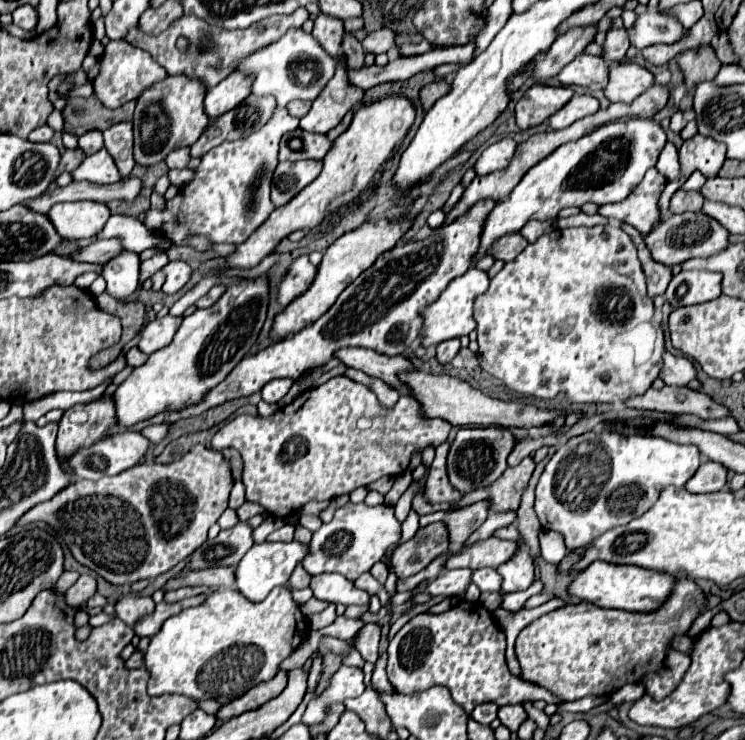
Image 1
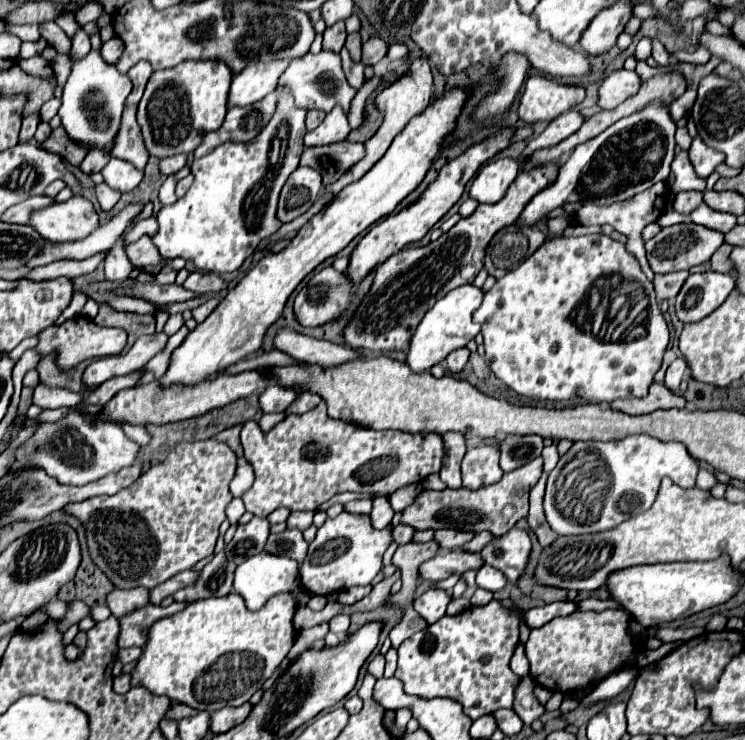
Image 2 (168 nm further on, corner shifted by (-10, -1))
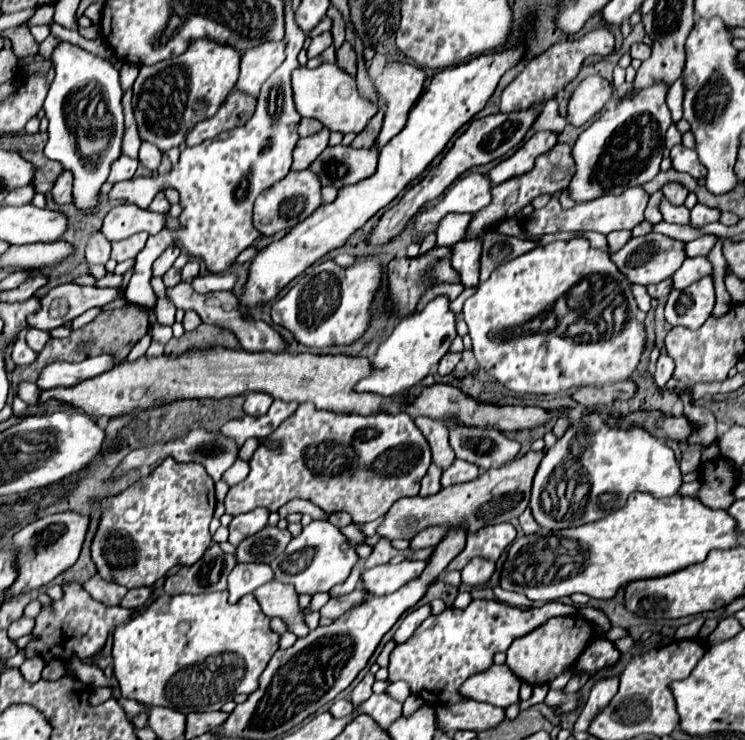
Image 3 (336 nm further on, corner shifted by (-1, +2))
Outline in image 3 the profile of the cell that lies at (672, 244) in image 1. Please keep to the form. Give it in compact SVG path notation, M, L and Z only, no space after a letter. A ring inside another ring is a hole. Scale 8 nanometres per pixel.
M651 232L641 238L631 238L619 252L611 254L611 260L617 264L619 272L623 272L623 276L627 276L629 284L649 286L649 284L657 284L665 278L671 278L673 272L683 264L685 252L683 252L683 242L677 242L663 234Z

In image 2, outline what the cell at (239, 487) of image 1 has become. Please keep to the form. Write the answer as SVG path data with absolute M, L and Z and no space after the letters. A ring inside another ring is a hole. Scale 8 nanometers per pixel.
M238 459L238 473L230 483L230 491L234 497L242 497L254 483L254 471L252 465L246 459Z

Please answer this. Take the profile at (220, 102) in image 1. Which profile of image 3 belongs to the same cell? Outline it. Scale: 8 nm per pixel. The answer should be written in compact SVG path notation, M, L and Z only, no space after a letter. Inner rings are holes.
M285 38L279 42L259 44L259 48L251 48L241 58L241 72L235 88L245 94L257 96L261 84L275 72L275 68L285 60Z

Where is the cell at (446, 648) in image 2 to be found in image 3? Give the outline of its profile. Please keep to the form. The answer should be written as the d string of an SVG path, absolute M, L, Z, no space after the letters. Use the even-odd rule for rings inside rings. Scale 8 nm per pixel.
M473 600L465 610L447 608L439 616L429 616L411 640L393 650L389 680L405 680L415 696L433 706L461 702L465 698L459 696L459 686L469 676L487 670L493 664L493 654L505 652L515 638L535 630L545 620L571 614L577 614L577 608L561 602L547 602L527 610L495 600Z

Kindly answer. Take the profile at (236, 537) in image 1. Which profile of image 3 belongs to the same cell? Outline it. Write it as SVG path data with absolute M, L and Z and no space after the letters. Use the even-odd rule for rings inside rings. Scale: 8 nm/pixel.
M255 508L251 512L235 516L229 524L229 542L233 546L237 546L247 536L253 536L255 532L259 532L261 528L267 526L267 518L269 518L267 508Z

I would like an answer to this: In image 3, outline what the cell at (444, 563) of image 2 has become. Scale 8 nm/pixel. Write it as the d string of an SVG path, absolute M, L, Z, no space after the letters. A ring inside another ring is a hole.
M403 560L399 564L383 564L361 574L361 588L371 596L385 596L415 580L425 568L425 562Z

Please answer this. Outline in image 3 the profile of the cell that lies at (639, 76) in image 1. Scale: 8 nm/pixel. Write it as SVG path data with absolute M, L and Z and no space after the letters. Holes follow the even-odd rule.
M601 76L585 78L573 92L567 104L567 120L575 128L599 114L611 104L611 84Z

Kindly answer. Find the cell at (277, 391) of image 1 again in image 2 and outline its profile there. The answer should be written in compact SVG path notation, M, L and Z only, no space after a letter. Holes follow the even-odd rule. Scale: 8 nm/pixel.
M272 383L260 395L260 407L264 413L284 413L286 407L296 399L296 395L296 391L284 391L284 387L276 387L276 383Z

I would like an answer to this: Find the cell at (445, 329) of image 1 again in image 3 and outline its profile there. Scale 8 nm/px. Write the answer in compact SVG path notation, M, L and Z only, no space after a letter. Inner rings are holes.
M439 296L431 300L423 312L411 314L409 318L403 318L395 330L381 342L377 348L373 360L371 360L371 374L355 384L355 392L373 392L379 396L395 396L411 390L415 384L419 384L435 364L449 352L449 346L455 332L455 314L449 310L449 300L445 296Z

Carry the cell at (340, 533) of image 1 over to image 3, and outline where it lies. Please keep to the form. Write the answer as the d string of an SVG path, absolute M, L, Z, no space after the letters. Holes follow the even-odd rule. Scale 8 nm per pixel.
M313 520L309 526L303 528L303 532L289 542L283 554L279 554L269 566L275 572L275 580L283 584L293 584L297 594L317 594L317 592L329 592L335 584L341 584L347 580L351 568L359 560L355 554L355 548L341 548L341 544L347 538L339 532L337 526L323 520Z

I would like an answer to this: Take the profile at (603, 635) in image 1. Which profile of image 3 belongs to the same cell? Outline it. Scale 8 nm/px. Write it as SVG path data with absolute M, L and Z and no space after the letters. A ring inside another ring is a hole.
M581 616L551 618L543 622L539 628L535 628L533 632L515 640L505 652L507 654L505 664L511 668L511 672L515 672L515 676L519 676L519 680L529 682L531 686L547 684L581 656L589 640L591 640L591 624Z

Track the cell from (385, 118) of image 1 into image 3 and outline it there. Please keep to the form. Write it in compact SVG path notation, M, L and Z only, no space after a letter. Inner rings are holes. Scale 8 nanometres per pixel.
M389 62L375 80L379 96L387 102L383 130L375 142L375 150L381 150L393 136L397 136L405 124L411 106L423 92L425 72L419 66L405 62Z

